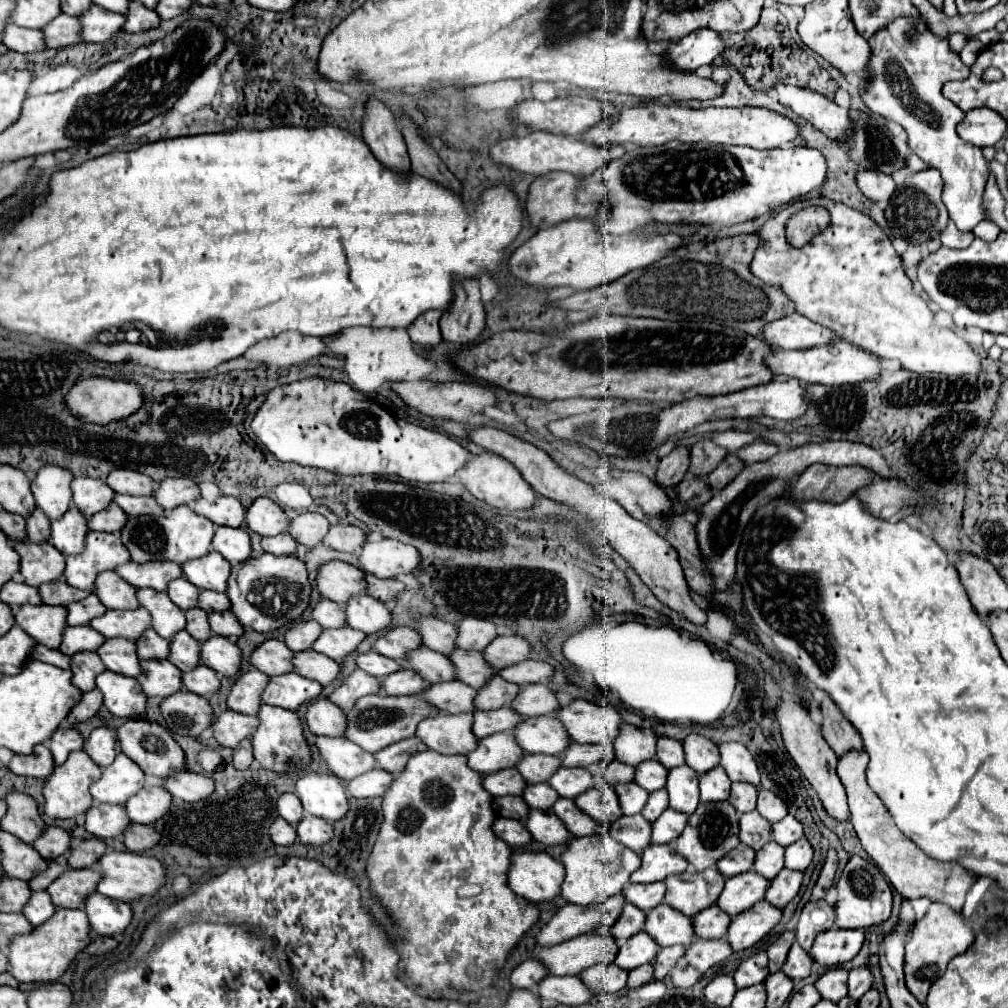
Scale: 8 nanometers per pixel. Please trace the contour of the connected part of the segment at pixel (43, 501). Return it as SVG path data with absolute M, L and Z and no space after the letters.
M43 465L35 479L31 481L31 491L33 491L33 497L35 497L35 503L39 509L45 511L45 515L49 519L59 519L71 505L71 489L69 489L69 483L71 483L73 475L71 471L63 469L63 467L57 467L57 465Z

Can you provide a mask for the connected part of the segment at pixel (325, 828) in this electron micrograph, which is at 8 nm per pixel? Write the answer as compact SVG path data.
M305 815L301 823L297 823L297 835L301 843L307 845L323 845L333 835L333 825L315 815Z

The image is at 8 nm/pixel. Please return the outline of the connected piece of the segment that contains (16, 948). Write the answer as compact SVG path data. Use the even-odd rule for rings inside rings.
M57 909L51 919L33 927L27 935L15 935L9 941L9 973L21 983L49 983L59 979L75 955L89 945L89 923L83 909Z

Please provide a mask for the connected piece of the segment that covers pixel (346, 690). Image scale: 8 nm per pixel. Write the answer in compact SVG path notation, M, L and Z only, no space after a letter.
M355 669L351 675L345 677L345 681L341 681L327 695L327 699L333 701L335 705L339 705L343 711L349 711L359 697L369 695L369 693L377 693L377 691L379 691L379 681L371 675L367 675L365 671Z

